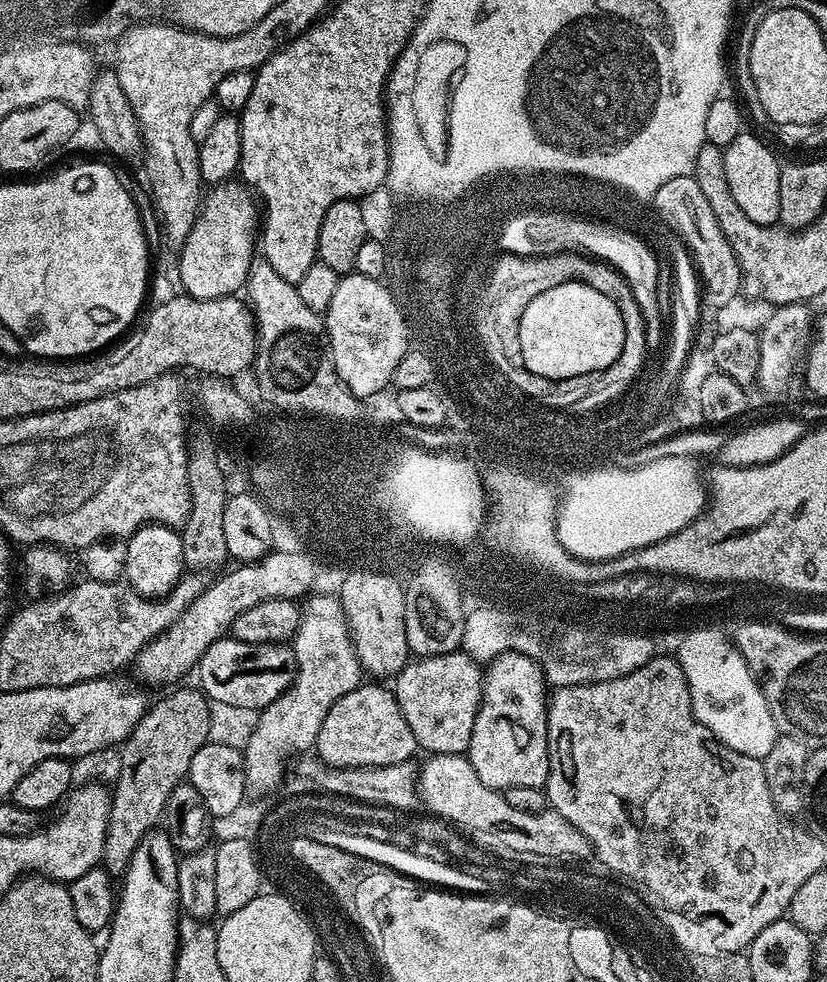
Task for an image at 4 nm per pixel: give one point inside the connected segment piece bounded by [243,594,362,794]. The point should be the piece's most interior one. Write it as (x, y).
(327, 669)

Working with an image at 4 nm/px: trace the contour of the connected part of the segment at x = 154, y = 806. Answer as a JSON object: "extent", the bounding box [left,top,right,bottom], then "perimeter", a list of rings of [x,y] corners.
{"extent":[102,687,209,878],"perimeter":[[[195,687],[182,688],[160,702],[156,701],[144,713],[143,718],[138,722],[128,739],[124,741],[120,748],[121,766],[118,769],[120,777],[116,780],[116,792],[111,793],[112,814],[110,823],[106,830],[106,842],[104,843],[104,858],[102,867],[107,870],[109,876],[113,878],[123,877],[128,868],[130,858],[134,858],[134,850],[138,842],[148,832],[153,831],[163,819],[164,807],[167,804],[170,794],[176,768],[187,770],[190,762],[193,761],[194,754],[201,749],[204,743],[207,743],[209,732],[209,708],[207,697]]]}

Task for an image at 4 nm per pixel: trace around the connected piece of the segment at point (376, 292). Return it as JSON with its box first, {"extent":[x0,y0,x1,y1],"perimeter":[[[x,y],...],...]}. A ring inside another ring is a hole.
{"extent":[326,271,407,398],"perimeter":[[[358,271],[339,277],[337,289],[326,311],[326,348],[332,357],[332,366],[338,378],[355,396],[361,398],[375,391],[387,389],[392,384],[394,370],[398,370],[398,362],[407,354],[407,330],[401,323],[402,313],[396,305],[396,297],[392,295],[389,285],[374,277],[363,276]]]}

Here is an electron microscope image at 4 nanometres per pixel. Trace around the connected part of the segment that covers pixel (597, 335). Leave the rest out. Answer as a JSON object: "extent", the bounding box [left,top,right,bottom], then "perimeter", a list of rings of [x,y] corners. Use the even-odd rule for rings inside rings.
{"extent":[520,281,623,381],"perimeter":[[[571,281],[566,285],[554,286],[552,290],[546,290],[542,294],[534,297],[524,309],[524,313],[520,318],[520,340],[521,340],[521,358],[526,368],[533,372],[536,378],[541,381],[559,381],[564,379],[578,377],[586,377],[591,371],[601,371],[603,368],[609,367],[617,363],[619,356],[623,350],[623,320],[622,314],[619,313],[618,306],[614,301],[611,301],[605,294],[600,294],[598,290],[591,289],[590,286],[579,284],[576,281]]]}

